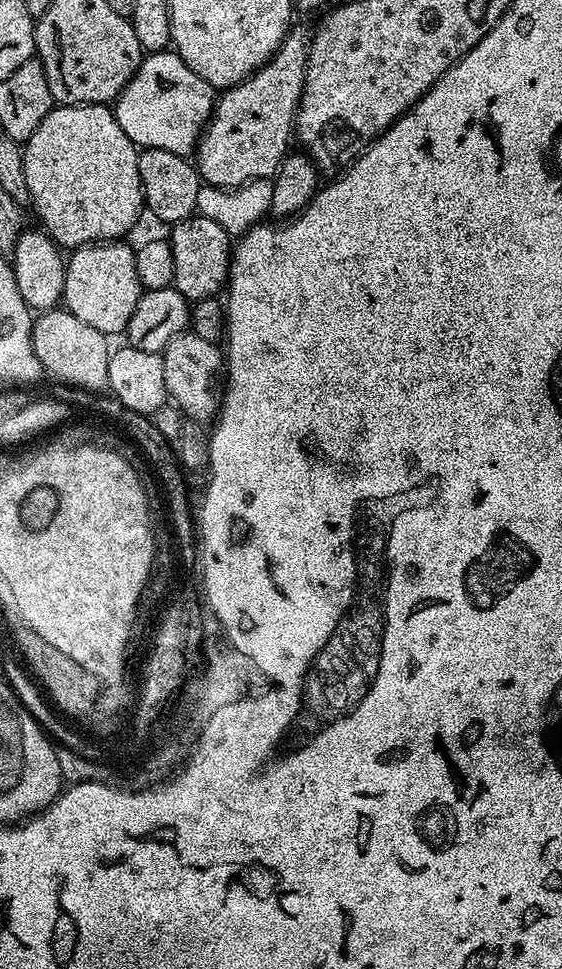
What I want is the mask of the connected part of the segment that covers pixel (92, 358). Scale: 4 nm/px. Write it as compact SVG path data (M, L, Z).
M57 306L49 311L41 312L33 319L32 322L32 345L34 346L34 354L38 354L38 362L44 367L45 373L50 377L53 376L56 380L61 380L61 385L70 388L79 388L86 392L103 393L108 387L108 358L110 355L109 337L103 336L98 330L94 330L94 326L89 326L88 323L82 322L82 318L74 318L74 314L65 310L63 307Z

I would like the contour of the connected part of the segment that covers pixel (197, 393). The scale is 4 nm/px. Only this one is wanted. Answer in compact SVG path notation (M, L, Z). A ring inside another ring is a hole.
M185 330L165 346L162 355L169 401L179 408L187 419L189 416L192 420L215 421L221 402L216 379L219 376L221 379L222 369L226 364L221 349L206 342L206 338L198 338L191 330Z

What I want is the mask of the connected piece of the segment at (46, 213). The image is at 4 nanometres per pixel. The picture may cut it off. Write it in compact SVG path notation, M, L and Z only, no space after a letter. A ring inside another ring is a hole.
M66 104L53 107L52 111L46 114L46 118L34 130L34 134L23 145L24 169L26 170L26 186L28 187L28 198L31 207L36 207L36 212L40 215L43 231L47 232L57 244L68 250L75 250L84 247L85 244L95 244L97 242L116 242L124 236L136 224L136 219L140 216L140 211L145 211L144 191L140 185L140 175L138 174L138 162L140 157L138 149L130 138L126 138L126 130L118 126L115 111L106 104Z

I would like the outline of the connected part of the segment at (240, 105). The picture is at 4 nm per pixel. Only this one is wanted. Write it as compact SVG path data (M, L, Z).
M293 27L288 35L280 44L278 49L263 66L254 73L253 76L247 76L243 82L236 84L232 88L225 88L219 93L215 108L212 109L212 119L204 126L204 131L201 132L199 141L194 149L194 167L200 174L200 179L205 185L212 185L218 188L238 188L244 184L250 183L252 180L267 180L276 175L276 171L280 168L280 161L288 155L290 151L290 141L294 136L294 125L296 122L296 111L299 108L301 98L301 90L304 88L304 74L308 65L308 45L310 43L309 33L303 32L302 29Z

